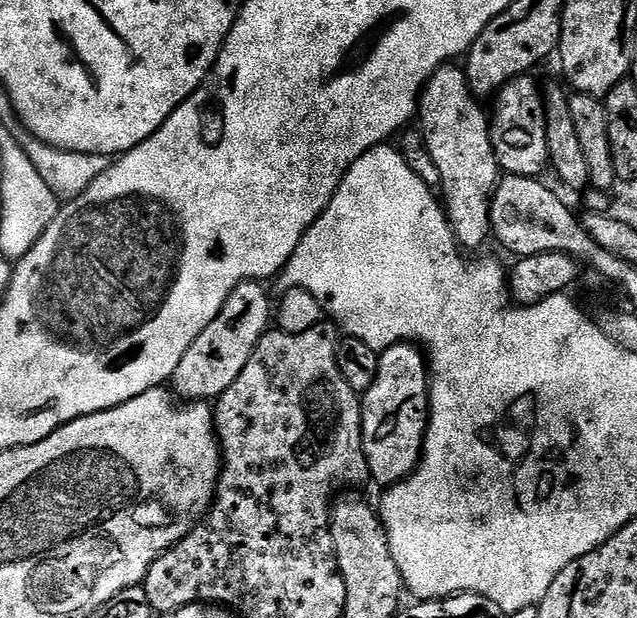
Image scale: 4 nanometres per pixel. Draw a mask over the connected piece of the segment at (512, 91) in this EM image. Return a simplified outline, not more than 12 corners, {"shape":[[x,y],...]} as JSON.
{"shape":[[521,74],[493,99],[490,139],[506,174],[547,169],[544,90]]}

